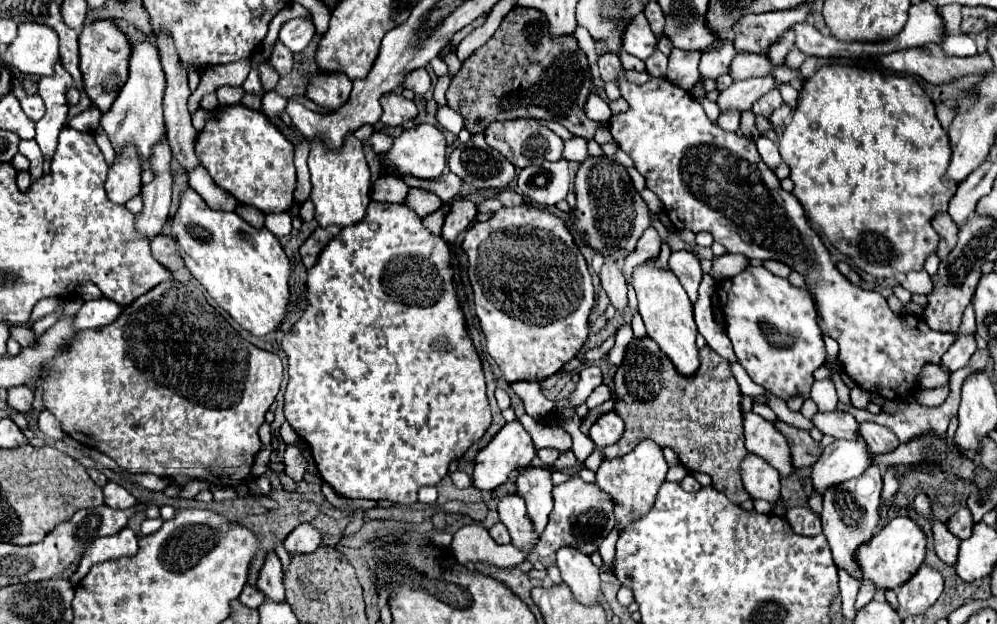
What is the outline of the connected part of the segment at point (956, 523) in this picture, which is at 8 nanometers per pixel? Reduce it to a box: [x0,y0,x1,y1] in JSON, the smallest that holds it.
[946,508,974,540]

